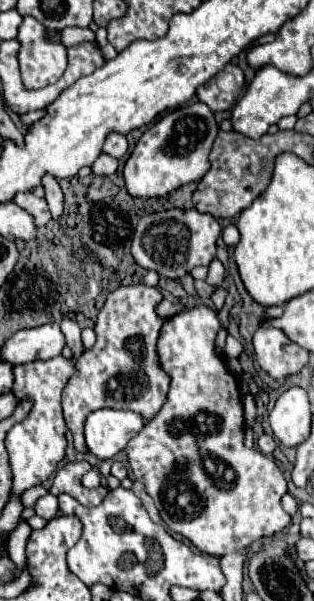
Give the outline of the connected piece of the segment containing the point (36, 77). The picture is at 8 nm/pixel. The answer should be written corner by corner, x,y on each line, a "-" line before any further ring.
23,18
19,26
21,42
19,66
25,88
43,88
55,84
67,68
67,54
63,44
53,44
45,38
45,26
35,18

